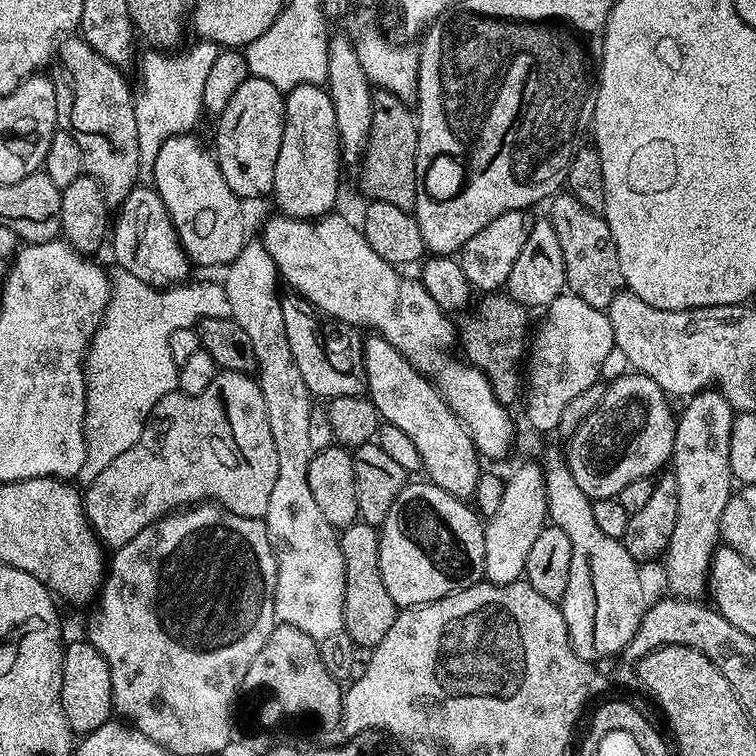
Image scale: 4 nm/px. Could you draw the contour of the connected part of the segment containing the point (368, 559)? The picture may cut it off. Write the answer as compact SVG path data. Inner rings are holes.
M357 522L343 529L338 539L344 559L344 631L357 649L371 650L386 638L398 611L394 598L390 598L390 590L386 590L382 582L380 537L373 525Z

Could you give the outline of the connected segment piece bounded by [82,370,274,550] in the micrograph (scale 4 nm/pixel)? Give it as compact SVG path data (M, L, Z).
M223 370L217 371L214 382L210 382L202 394L188 396L177 390L162 397L154 410L150 410L138 442L134 442L126 454L118 454L118 458L114 458L114 462L110 462L110 466L106 466L106 470L102 470L96 481L87 485L83 493L84 514L101 545L108 550L120 548L146 526L162 519L169 512L201 502L215 502L246 518L263 518L270 502L270 490L274 490L274 482L267 475L248 476L246 456L240 452L244 448L240 443L241 438L252 440L256 436L257 409L262 405L259 383L249 373Z

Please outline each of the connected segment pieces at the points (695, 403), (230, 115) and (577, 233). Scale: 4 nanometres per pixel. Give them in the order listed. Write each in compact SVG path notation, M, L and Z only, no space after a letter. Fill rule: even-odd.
M705 390L687 397L684 409L679 409L674 434L674 450L670 471L678 482L678 518L668 548L662 554L664 576L671 595L694 600L705 595L712 553L720 540L720 519L726 502L734 491L730 470L730 430L734 410L719 390Z
M249 75L234 90L228 105L219 113L220 125L216 128L216 164L226 178L226 186L234 190L241 201L256 200L268 196L274 186L274 166L278 162L278 150L282 146L284 129L284 101L282 92L270 82Z
M567 194L551 197L546 218L558 234L564 259L564 283L567 291L582 298L589 306L606 310L624 288L622 266L618 266L618 250L610 234L610 226L599 211L582 206L578 198Z

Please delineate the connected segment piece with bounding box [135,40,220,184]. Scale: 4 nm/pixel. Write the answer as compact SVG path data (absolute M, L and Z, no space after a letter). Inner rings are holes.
M197 41L184 54L170 54L158 48L147 49L140 62L140 88L135 104L138 131L139 181L151 183L154 161L162 143L172 136L185 134L202 116L206 77L220 53L219 45L212 41Z

